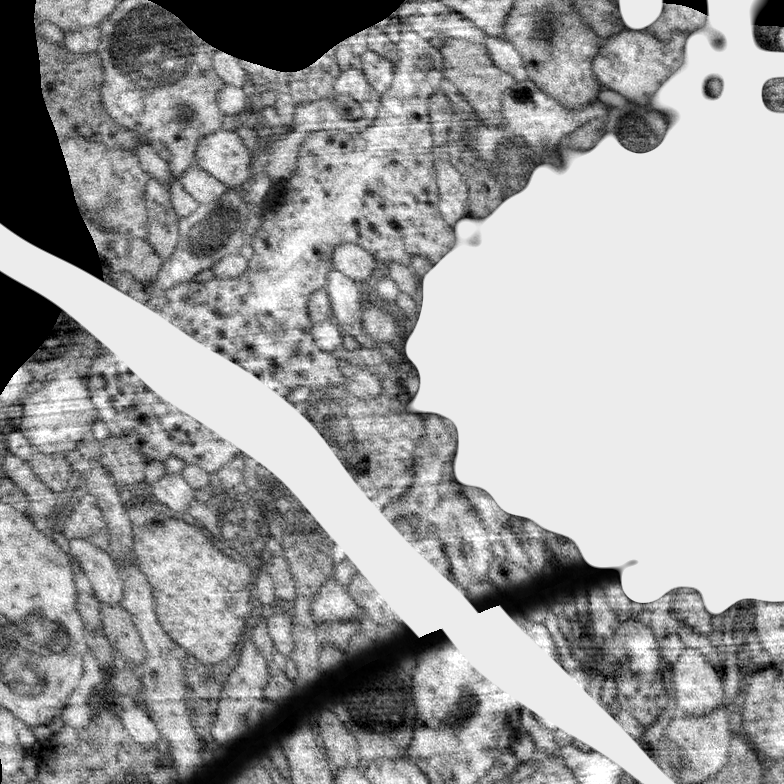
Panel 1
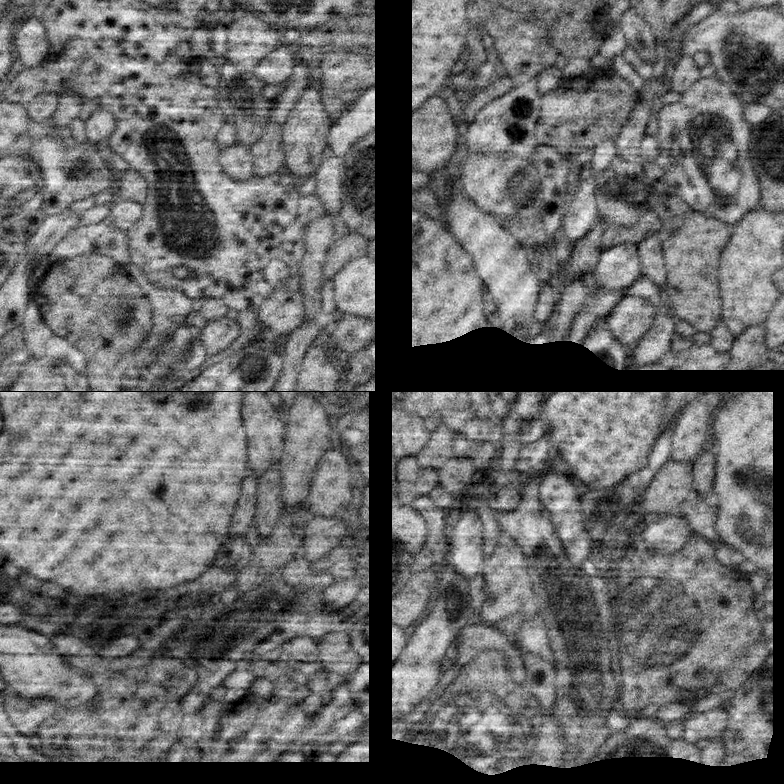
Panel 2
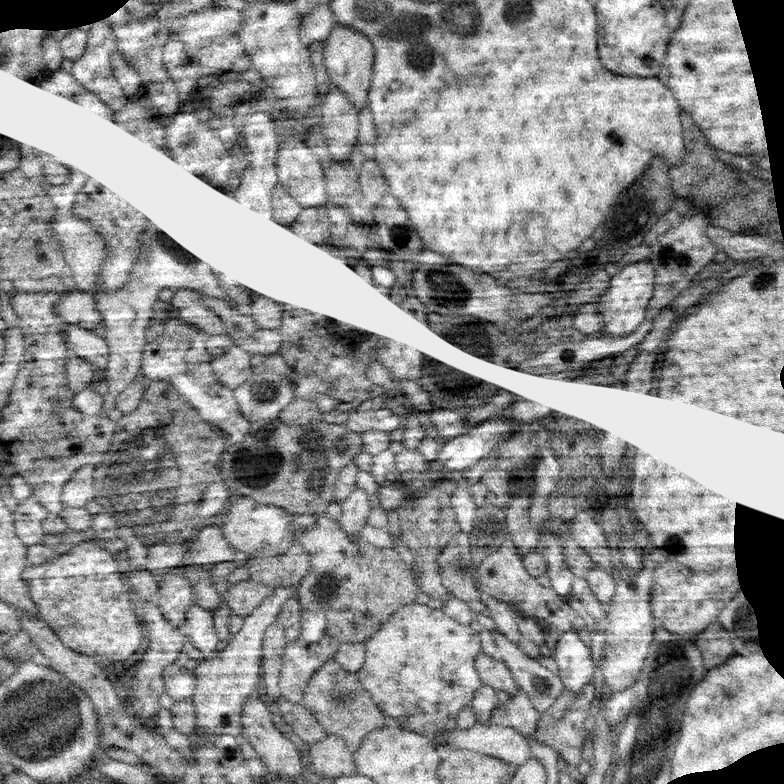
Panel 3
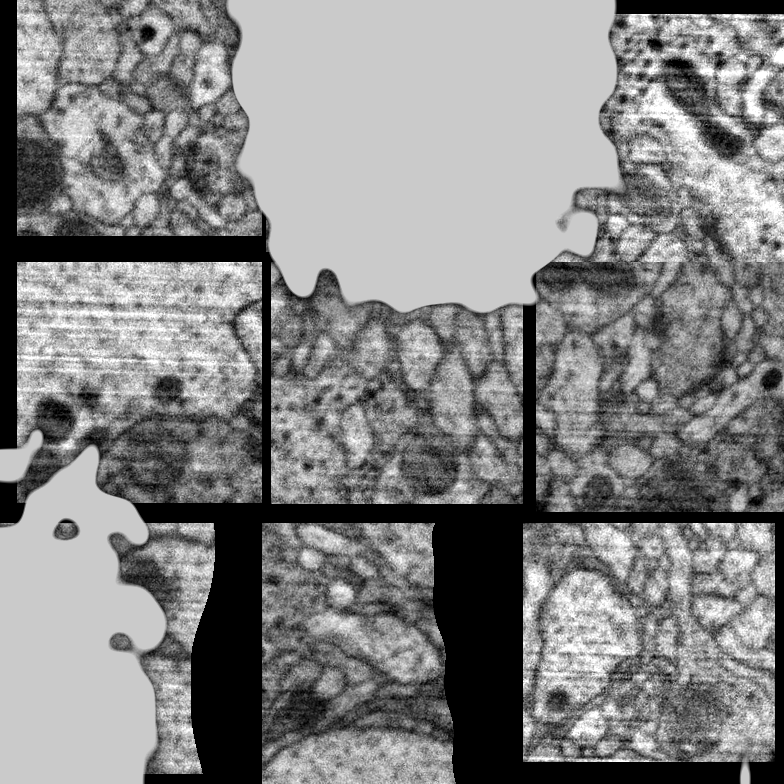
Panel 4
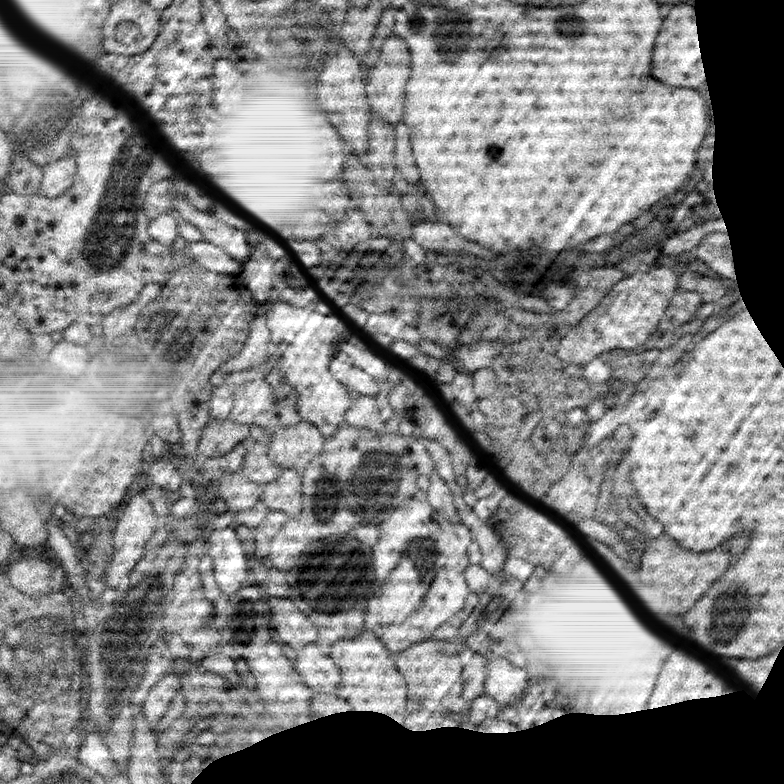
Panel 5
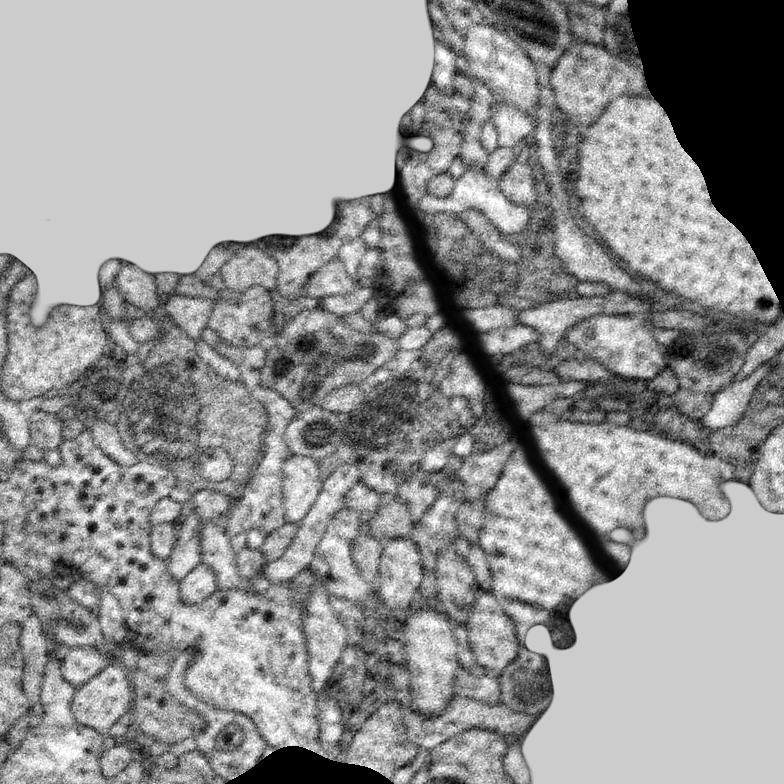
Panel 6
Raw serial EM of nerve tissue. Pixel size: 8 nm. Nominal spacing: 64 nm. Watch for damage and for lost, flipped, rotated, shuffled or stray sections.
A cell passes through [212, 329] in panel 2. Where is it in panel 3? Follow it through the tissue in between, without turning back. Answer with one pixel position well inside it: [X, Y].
[28, 518]

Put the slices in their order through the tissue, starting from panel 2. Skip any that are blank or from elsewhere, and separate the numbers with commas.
2, 5, 4, 1, 6, 3

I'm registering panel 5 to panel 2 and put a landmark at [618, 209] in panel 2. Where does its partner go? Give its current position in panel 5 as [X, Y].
[508, 630]

